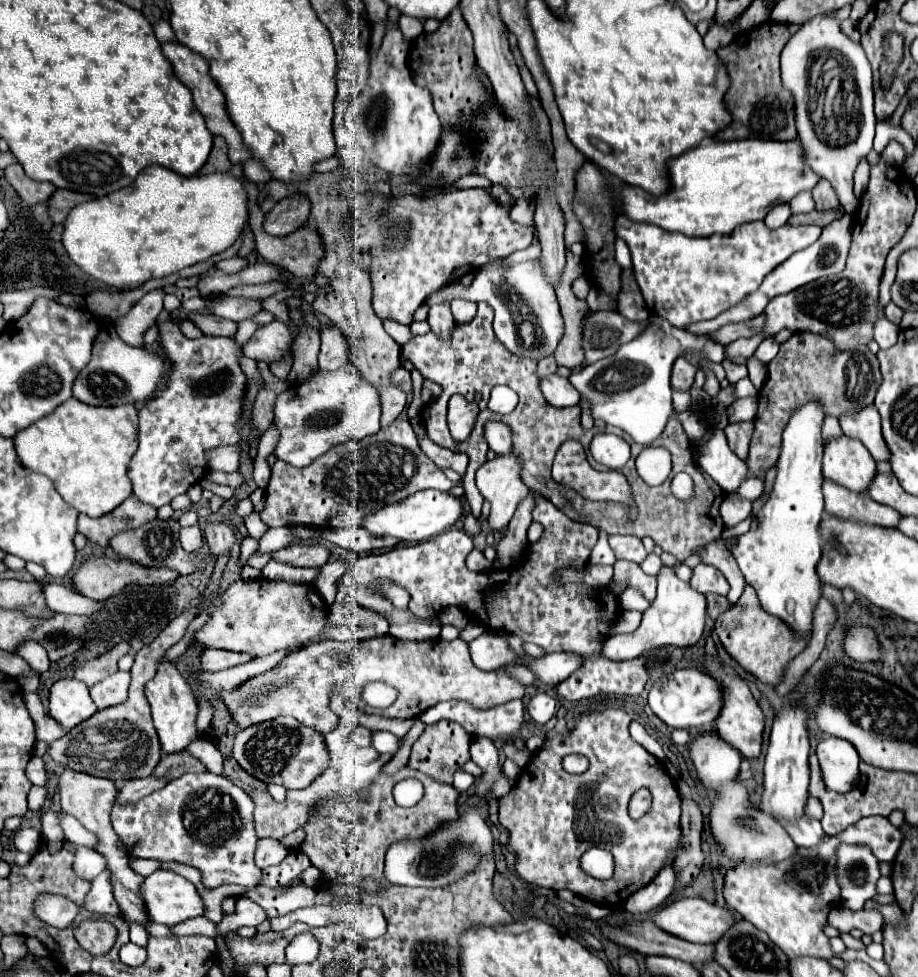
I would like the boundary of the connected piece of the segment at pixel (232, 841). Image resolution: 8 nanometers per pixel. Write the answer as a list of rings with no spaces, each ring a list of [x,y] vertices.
[[[209,771],[185,773],[135,805],[115,805],[111,823],[129,857],[177,861],[197,867],[203,875],[203,885],[209,889],[227,883],[241,887],[261,885],[263,871],[253,861],[257,847],[253,801],[223,775]]]

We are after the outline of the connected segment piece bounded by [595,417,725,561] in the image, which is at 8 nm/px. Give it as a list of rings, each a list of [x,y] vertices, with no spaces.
[[[675,417],[669,419],[669,423],[665,427],[665,443],[663,443],[663,447],[669,449],[669,453],[673,457],[673,473],[685,471],[685,473],[691,475],[691,479],[695,483],[695,495],[693,495],[693,499],[687,499],[687,501],[681,501],[681,499],[677,499],[671,493],[671,489],[669,489],[671,481],[669,479],[663,485],[659,485],[659,487],[649,487],[635,473],[635,457],[639,455],[641,445],[633,443],[631,437],[625,431],[617,429],[617,427],[605,427],[605,431],[627,439],[627,443],[631,445],[633,455],[627,461],[627,465],[621,469],[621,473],[627,477],[627,481],[631,485],[631,491],[633,491],[633,497],[635,497],[635,505],[637,505],[637,517],[631,519],[629,517],[629,507],[623,505],[623,503],[617,503],[617,507],[607,507],[607,509],[601,511],[599,525],[595,525],[597,529],[607,531],[609,535],[611,533],[629,533],[629,535],[635,535],[635,537],[651,537],[663,551],[675,555],[679,561],[685,561],[693,553],[693,549],[697,549],[699,545],[707,545],[707,541],[713,541],[713,539],[721,537],[723,523],[721,523],[721,515],[719,515],[719,505],[721,505],[725,493],[723,493],[723,489],[719,489],[719,485],[715,485],[715,481],[711,477],[707,477],[707,473],[703,473],[695,465],[691,443],[689,443],[679,419],[675,419]]]

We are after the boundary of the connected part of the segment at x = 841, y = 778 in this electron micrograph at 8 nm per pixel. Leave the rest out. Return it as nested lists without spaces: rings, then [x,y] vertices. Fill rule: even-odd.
[[[827,737],[817,745],[823,781],[829,791],[849,793],[859,783],[859,755],[849,741]]]

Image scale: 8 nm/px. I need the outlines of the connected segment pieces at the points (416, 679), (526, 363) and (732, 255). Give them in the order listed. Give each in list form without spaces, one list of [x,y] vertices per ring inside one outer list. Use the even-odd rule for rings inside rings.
[[[383,635],[361,643],[321,641],[289,653],[279,665],[251,677],[233,691],[221,689],[219,697],[227,705],[231,719],[239,729],[247,729],[249,725],[263,723],[279,715],[289,715],[303,725],[317,729],[319,733],[329,733],[339,723],[339,717],[329,707],[331,693],[337,687],[343,687],[347,679],[353,679],[355,669],[361,669],[361,677],[375,677],[391,683],[399,691],[397,701],[387,709],[375,709],[375,715],[391,719],[415,719],[441,701],[455,699],[465,701],[475,709],[491,709],[505,701],[523,697],[525,685],[511,677],[507,667],[509,665],[503,665],[495,671],[477,669],[471,661],[469,645],[461,639],[403,641]]]
[[[479,303],[479,311],[475,315],[475,319],[471,323],[465,325],[455,325],[451,339],[441,339],[437,337],[433,331],[421,335],[421,337],[413,337],[405,347],[403,347],[403,355],[407,359],[413,361],[413,365],[419,369],[419,373],[425,379],[431,379],[435,383],[439,383],[443,387],[441,397],[437,397],[431,405],[427,405],[423,409],[423,423],[427,427],[429,439],[435,441],[437,445],[451,449],[451,451],[461,451],[469,457],[469,467],[465,473],[465,481],[463,481],[463,489],[465,489],[465,497],[471,505],[471,511],[475,517],[481,515],[481,505],[483,505],[483,497],[479,495],[477,487],[475,487],[475,473],[477,469],[487,461],[487,451],[489,445],[485,441],[485,423],[487,421],[501,421],[511,429],[512,447],[521,459],[521,479],[527,487],[541,491],[551,487],[551,501],[559,507],[565,509],[565,491],[561,491],[551,477],[551,463],[555,457],[557,447],[567,441],[567,439],[577,439],[583,443],[585,451],[589,453],[589,443],[593,439],[593,435],[597,433],[597,429],[593,427],[591,431],[585,431],[579,423],[581,417],[581,409],[579,405],[575,407],[565,407],[565,409],[557,409],[547,405],[547,401],[543,401],[543,395],[537,389],[539,377],[537,377],[537,359],[531,357],[517,357],[511,351],[503,349],[503,345],[499,345],[493,329],[493,309],[487,303]],[[495,385],[507,385],[511,387],[517,395],[519,395],[519,405],[515,407],[513,413],[509,415],[497,415],[491,413],[487,409],[487,401],[489,401],[489,391]],[[469,391],[479,391],[483,395],[483,399],[479,401],[479,417],[477,417],[477,425],[471,433],[471,437],[463,443],[457,443],[447,429],[447,401],[453,393],[463,393],[467,395]]]
[[[623,215],[615,217],[615,233],[631,249],[633,273],[647,309],[665,317],[675,327],[701,319],[713,319],[759,289],[765,275],[789,259],[795,251],[809,247],[821,235],[817,225],[783,225],[769,229],[763,221],[739,225],[729,235],[685,237],[667,233],[655,225],[633,223]]]

